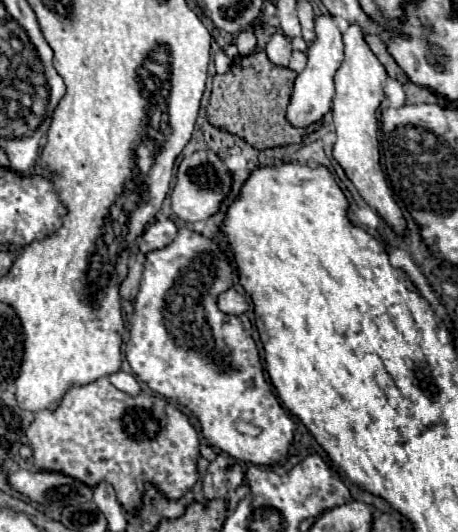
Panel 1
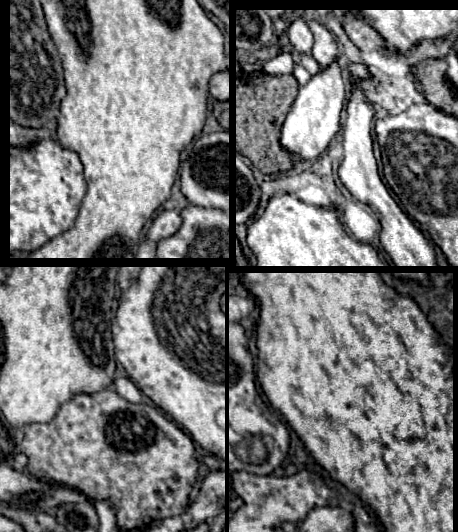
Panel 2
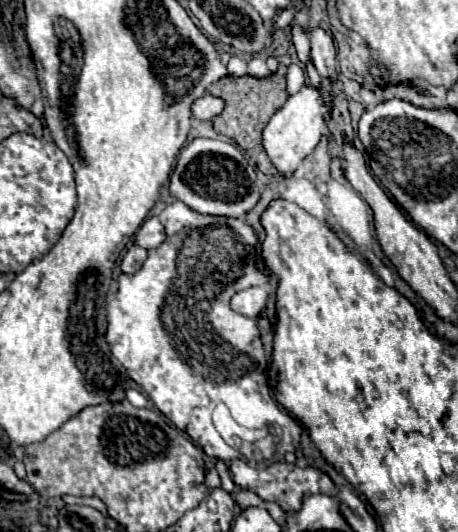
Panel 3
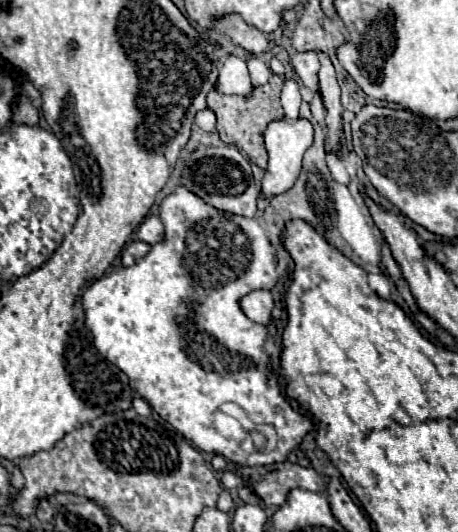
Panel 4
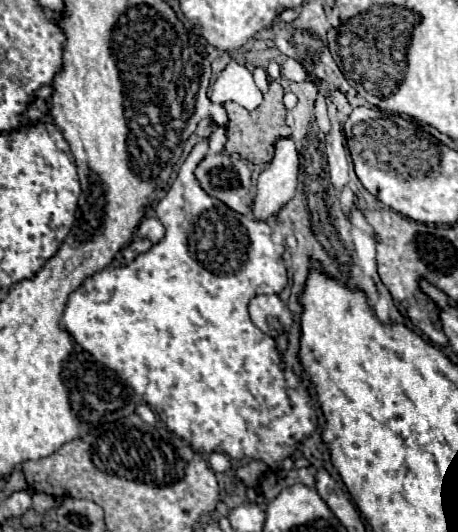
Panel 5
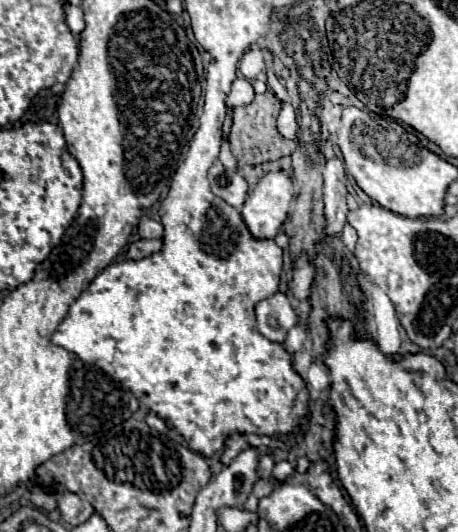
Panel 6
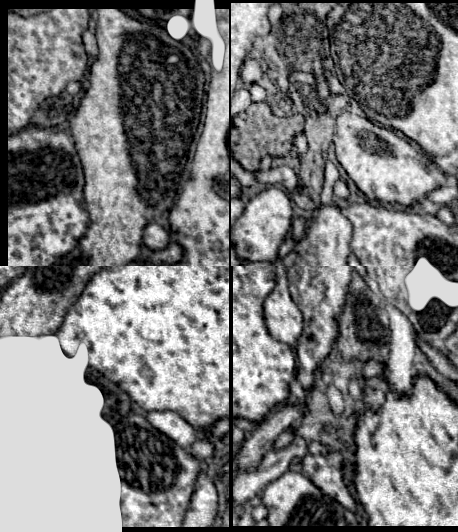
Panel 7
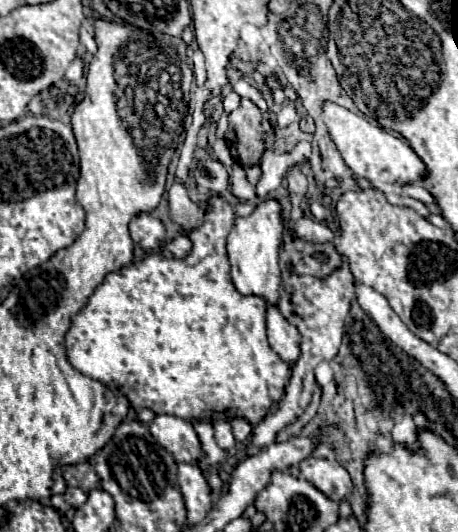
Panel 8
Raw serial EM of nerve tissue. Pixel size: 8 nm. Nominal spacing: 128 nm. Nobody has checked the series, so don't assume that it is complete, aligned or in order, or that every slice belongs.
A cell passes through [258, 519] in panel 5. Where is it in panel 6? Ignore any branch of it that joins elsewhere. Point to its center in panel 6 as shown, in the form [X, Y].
[235, 520]

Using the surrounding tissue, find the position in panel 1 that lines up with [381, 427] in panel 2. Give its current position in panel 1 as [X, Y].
[387, 421]

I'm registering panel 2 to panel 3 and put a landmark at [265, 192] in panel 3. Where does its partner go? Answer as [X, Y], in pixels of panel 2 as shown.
[271, 201]

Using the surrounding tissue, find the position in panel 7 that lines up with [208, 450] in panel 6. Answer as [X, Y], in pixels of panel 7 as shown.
[208, 444]

